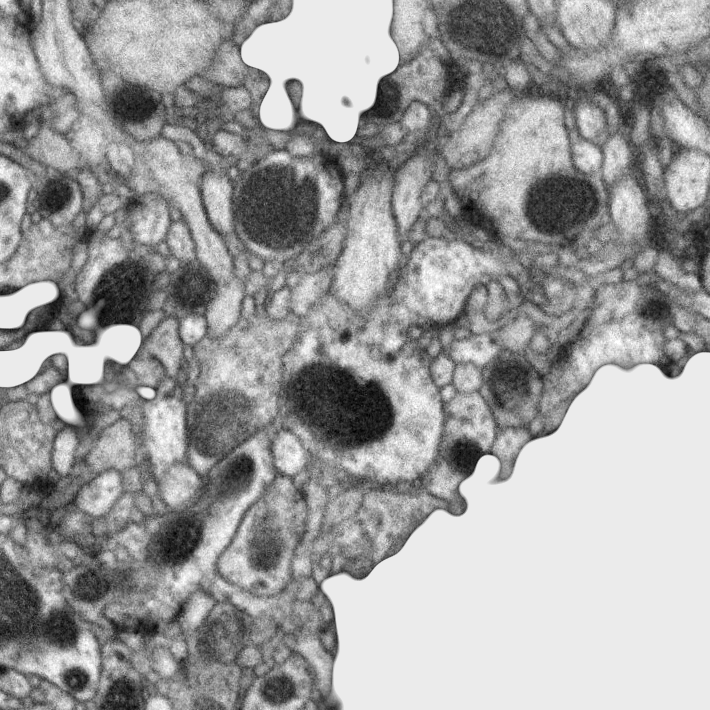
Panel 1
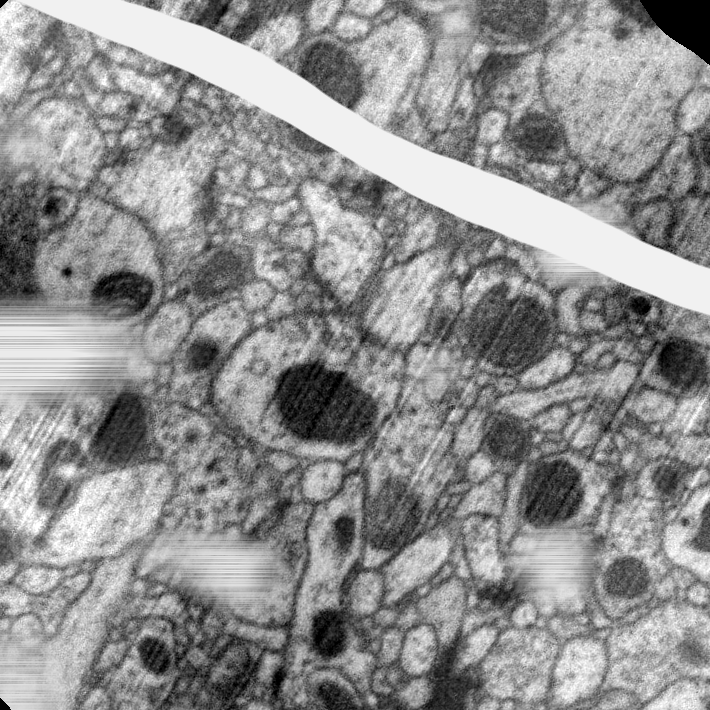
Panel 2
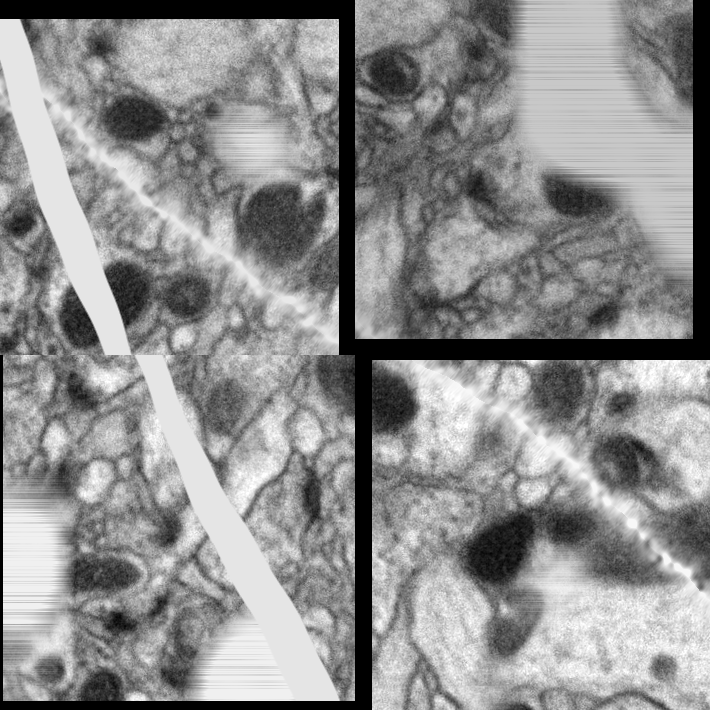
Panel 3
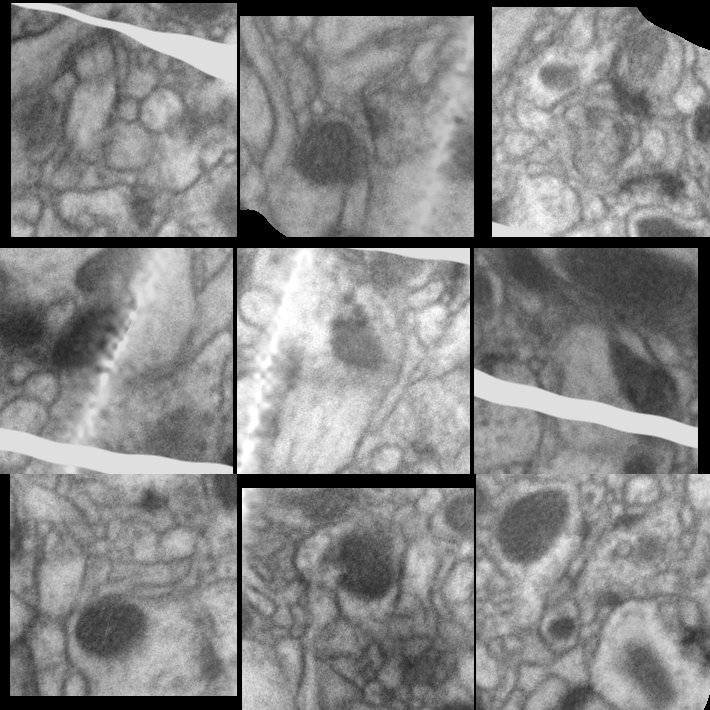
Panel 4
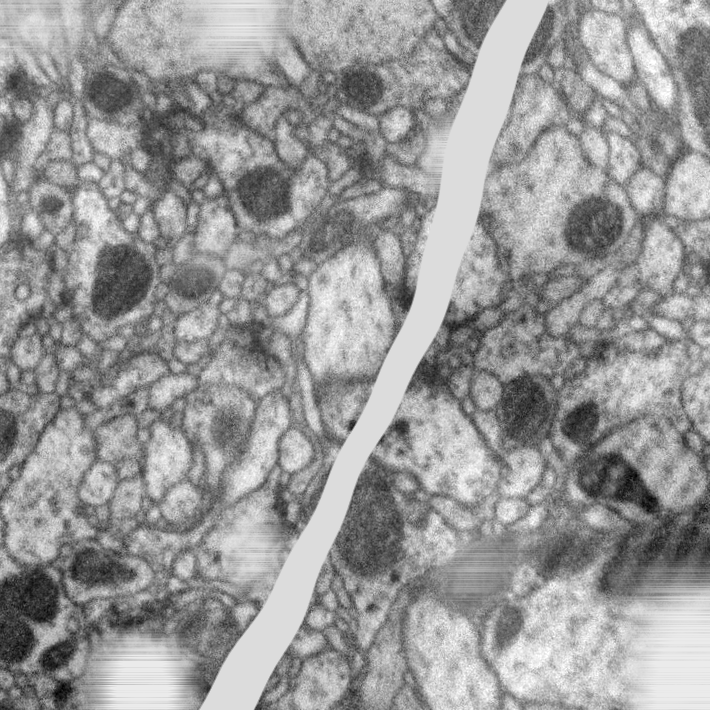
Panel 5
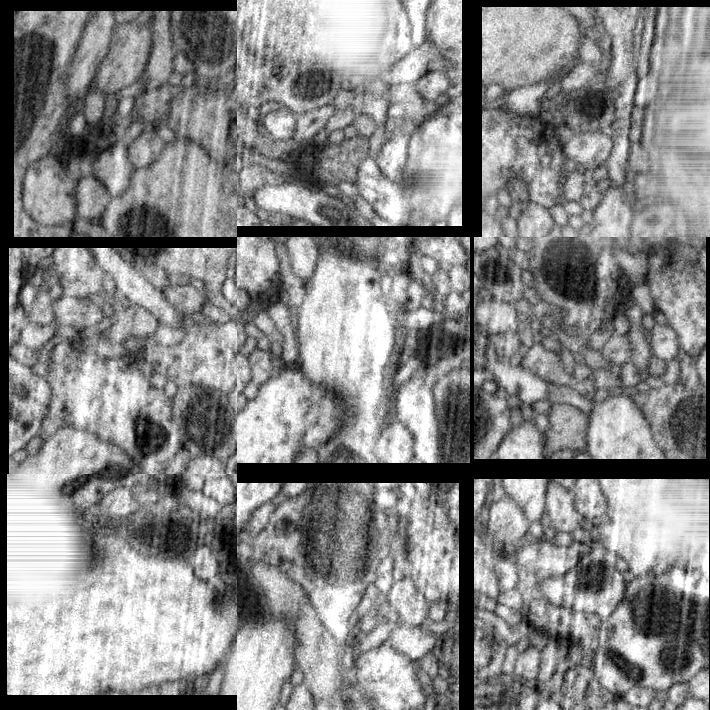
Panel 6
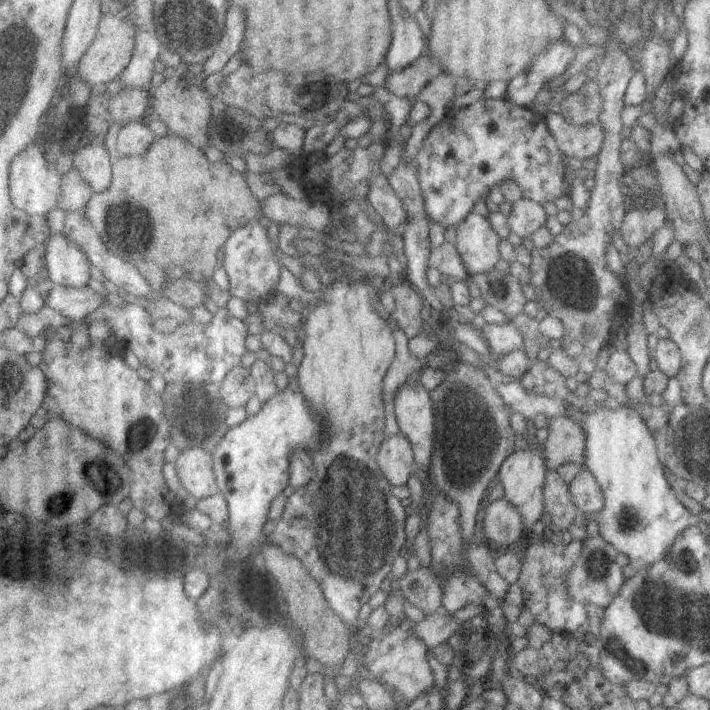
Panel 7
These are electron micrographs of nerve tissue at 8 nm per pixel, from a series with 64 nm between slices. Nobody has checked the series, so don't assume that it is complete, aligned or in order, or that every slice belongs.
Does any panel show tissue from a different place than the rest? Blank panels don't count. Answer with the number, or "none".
none

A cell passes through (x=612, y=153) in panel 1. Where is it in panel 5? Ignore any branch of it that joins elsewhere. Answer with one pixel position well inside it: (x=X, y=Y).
(x=644, y=191)

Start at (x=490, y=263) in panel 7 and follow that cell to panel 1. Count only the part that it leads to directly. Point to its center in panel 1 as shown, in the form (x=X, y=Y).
(x=216, y=189)

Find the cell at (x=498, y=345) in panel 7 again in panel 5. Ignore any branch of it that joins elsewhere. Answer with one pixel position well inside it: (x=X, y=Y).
(x=199, y=325)

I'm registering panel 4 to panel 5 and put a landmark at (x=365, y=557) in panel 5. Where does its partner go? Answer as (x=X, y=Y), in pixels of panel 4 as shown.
(x=191, y=419)

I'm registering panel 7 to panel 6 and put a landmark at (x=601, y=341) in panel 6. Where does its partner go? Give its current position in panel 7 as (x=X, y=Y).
(x=606, y=356)

